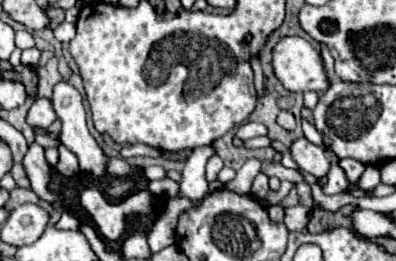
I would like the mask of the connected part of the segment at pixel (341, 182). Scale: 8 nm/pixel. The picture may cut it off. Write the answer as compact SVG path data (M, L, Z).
M331 153L331 169L329 169L329 173L327 173L329 183L323 187L323 193L325 193L325 195L341 193L341 191L345 191L345 189L347 189L347 185L351 185L351 183L347 181L347 177L345 177L343 169L337 165L337 161L339 161L339 159Z

